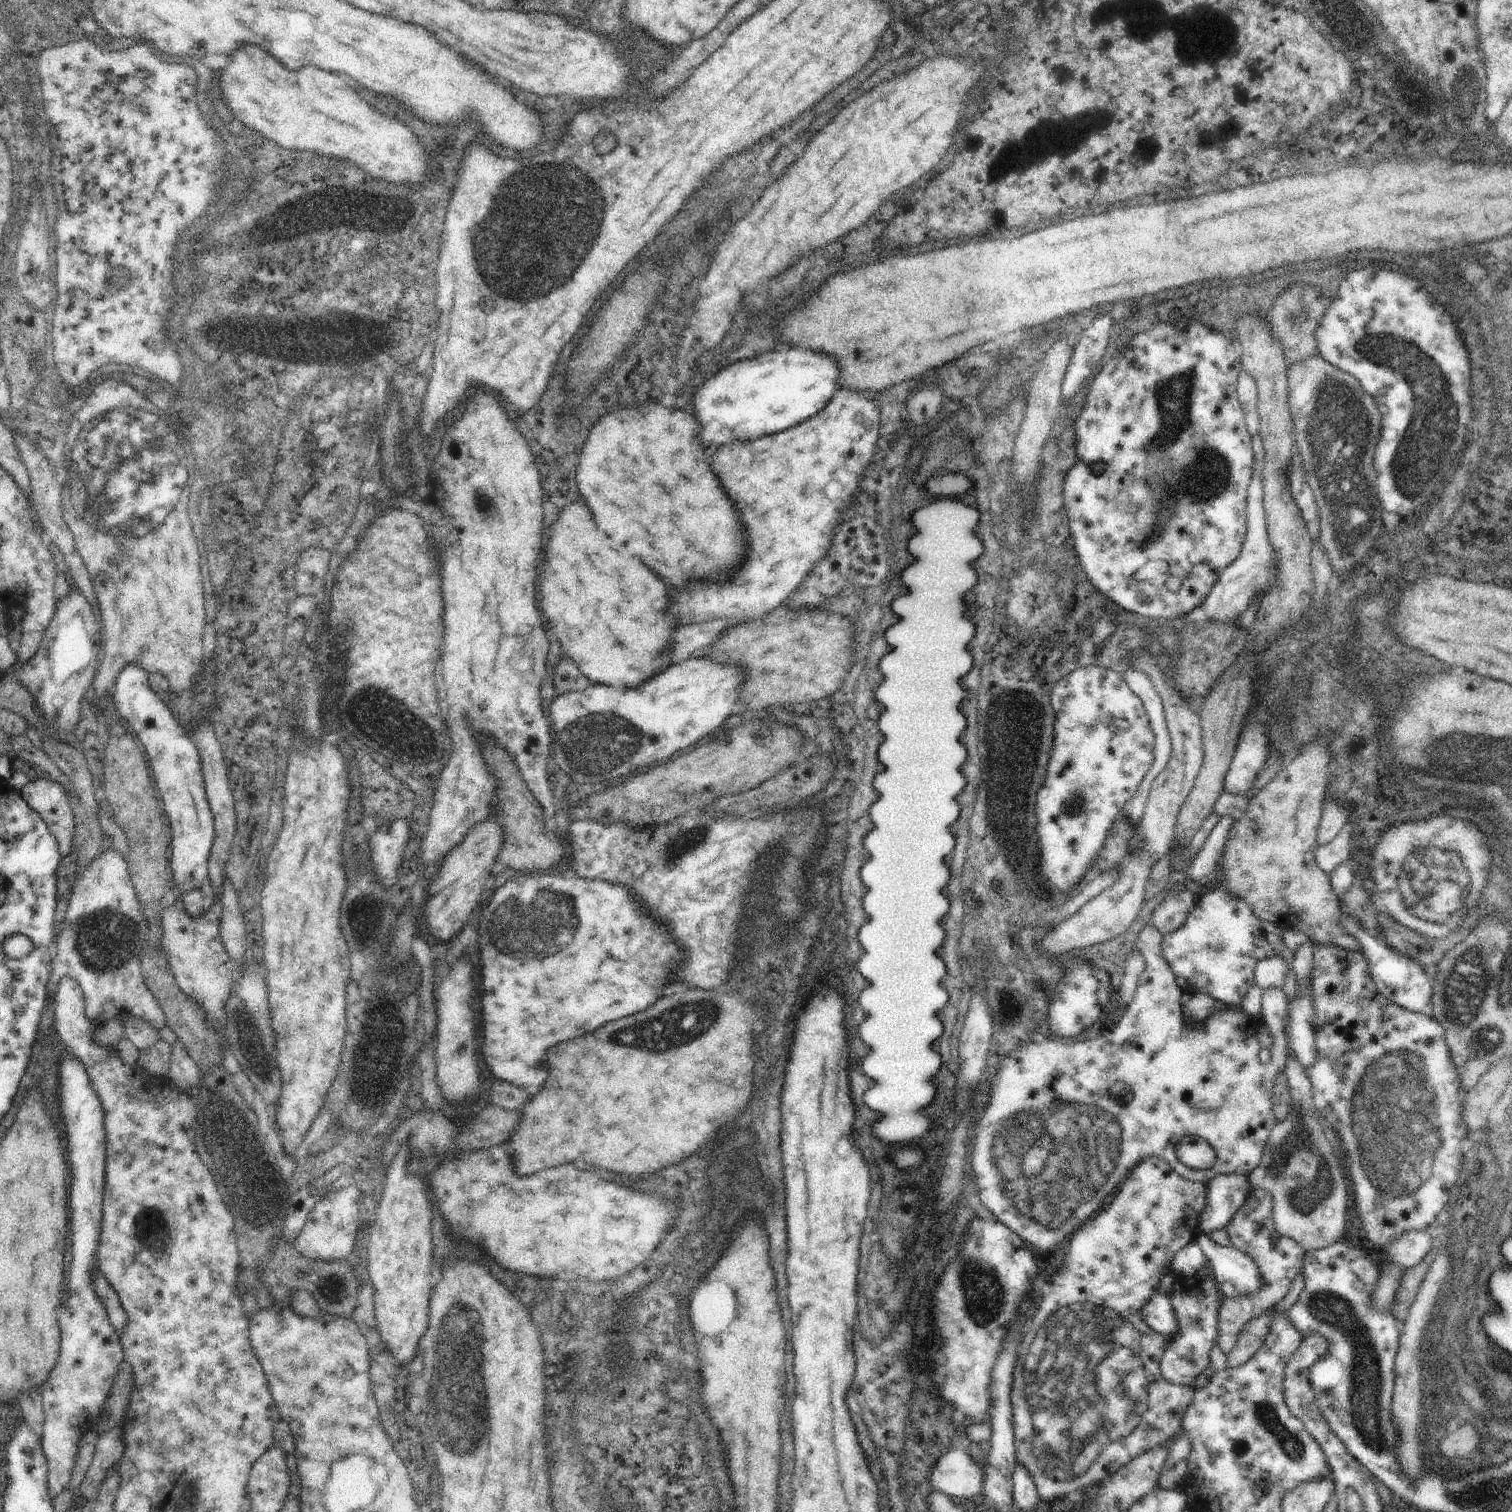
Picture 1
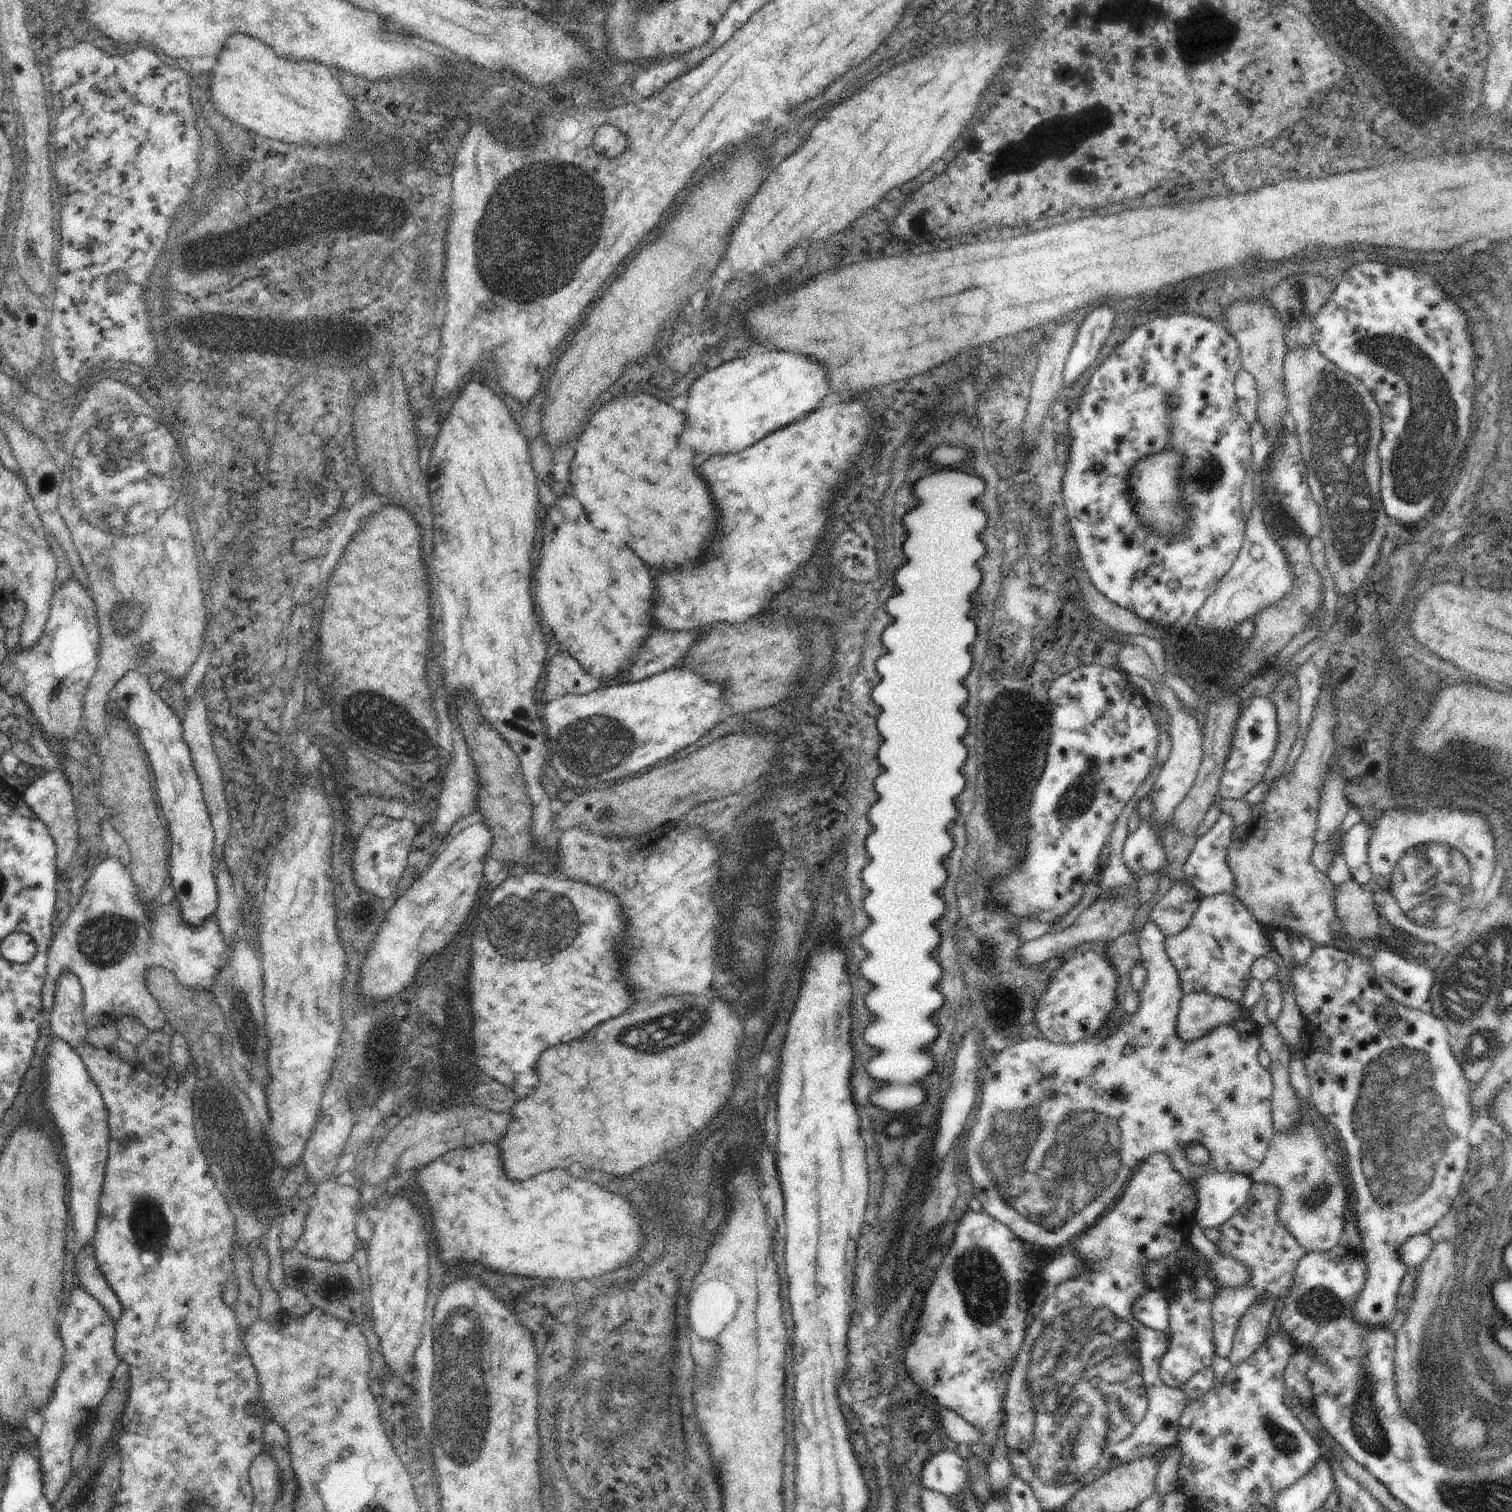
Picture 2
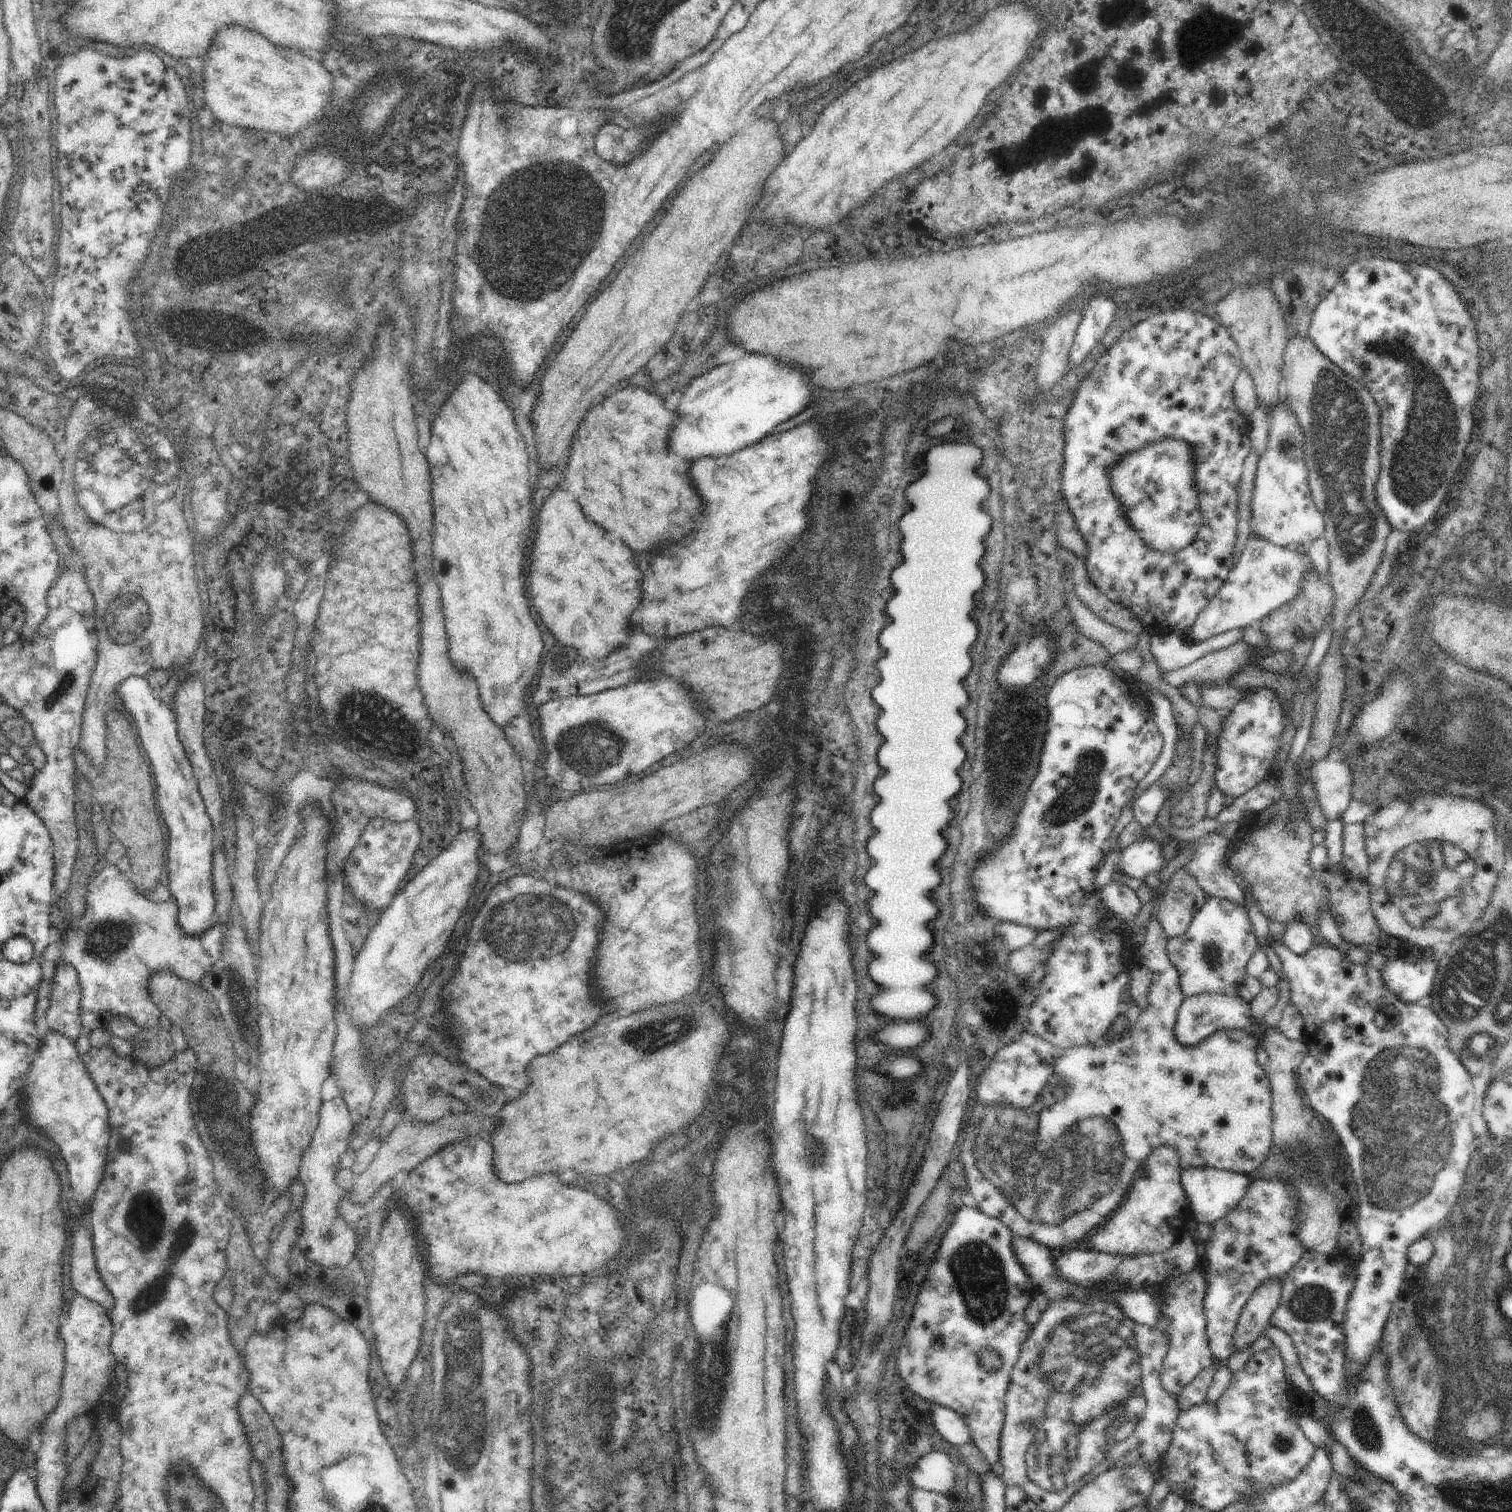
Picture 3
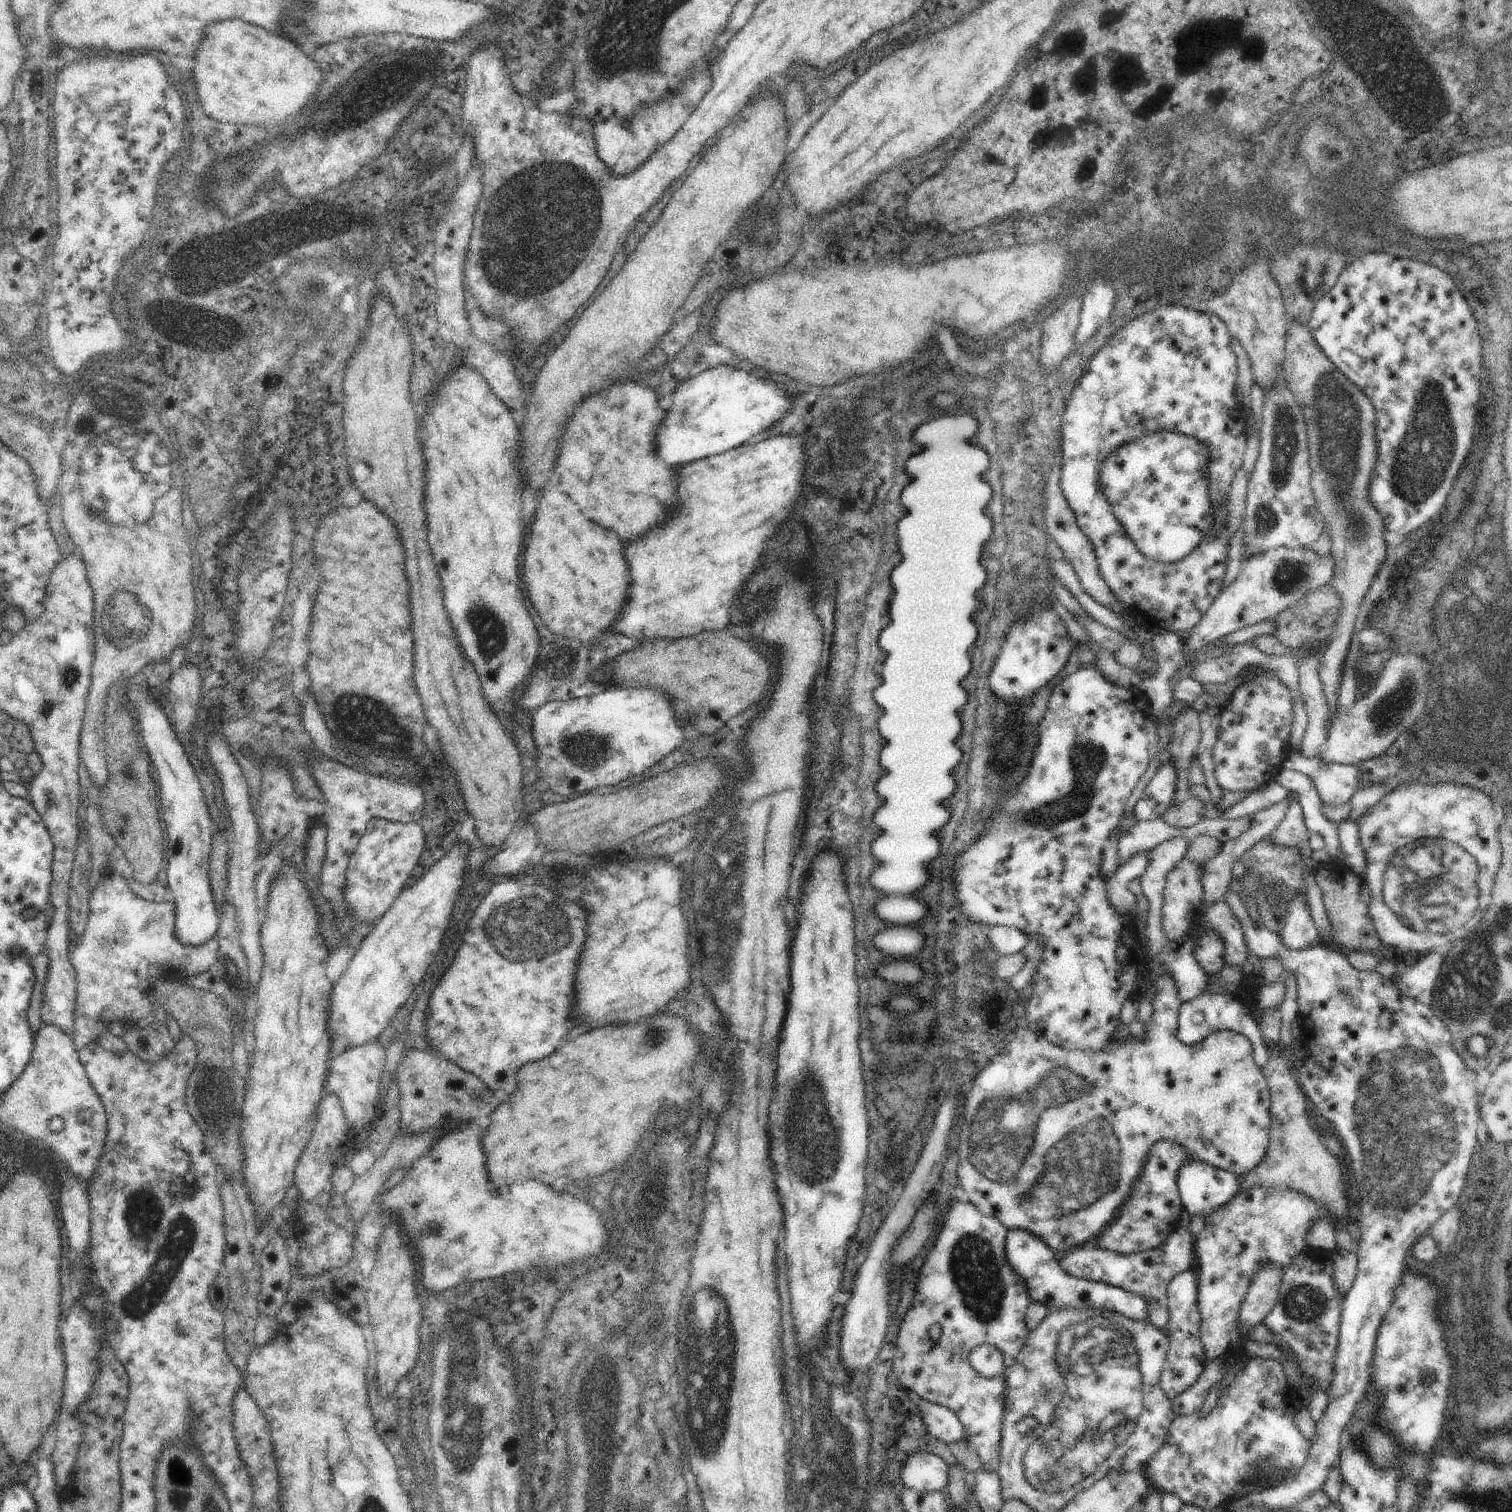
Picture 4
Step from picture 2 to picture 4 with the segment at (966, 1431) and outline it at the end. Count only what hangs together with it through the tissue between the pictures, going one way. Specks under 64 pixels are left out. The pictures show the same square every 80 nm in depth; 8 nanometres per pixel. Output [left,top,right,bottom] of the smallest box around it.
[912,1395,966,1443]

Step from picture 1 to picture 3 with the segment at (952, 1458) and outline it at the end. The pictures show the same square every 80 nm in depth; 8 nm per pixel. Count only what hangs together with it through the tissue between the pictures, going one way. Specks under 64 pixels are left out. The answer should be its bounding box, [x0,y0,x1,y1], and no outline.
[909,1452,963,1496]

